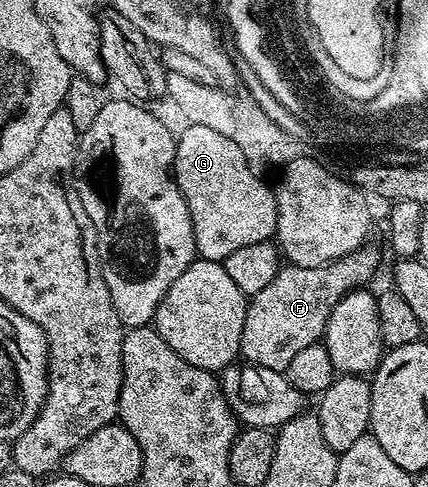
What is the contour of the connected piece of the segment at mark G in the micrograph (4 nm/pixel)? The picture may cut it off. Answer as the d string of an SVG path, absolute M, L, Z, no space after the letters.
M188 124L187 130L178 134L175 143L175 168L173 176L179 184L181 195L189 207L189 215L193 223L195 236L195 252L204 261L222 263L226 257L233 255L241 247L249 247L249 243L270 241L275 237L277 227L277 203L275 189L267 186L262 176L249 169L249 163L242 155L241 148L231 137L212 131L210 127Z

